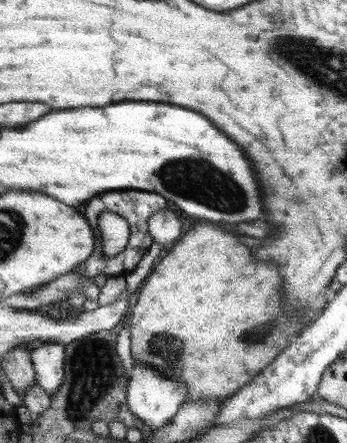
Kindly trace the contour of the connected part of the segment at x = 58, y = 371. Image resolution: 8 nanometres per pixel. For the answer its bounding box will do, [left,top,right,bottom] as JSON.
[31,342,65,397]

